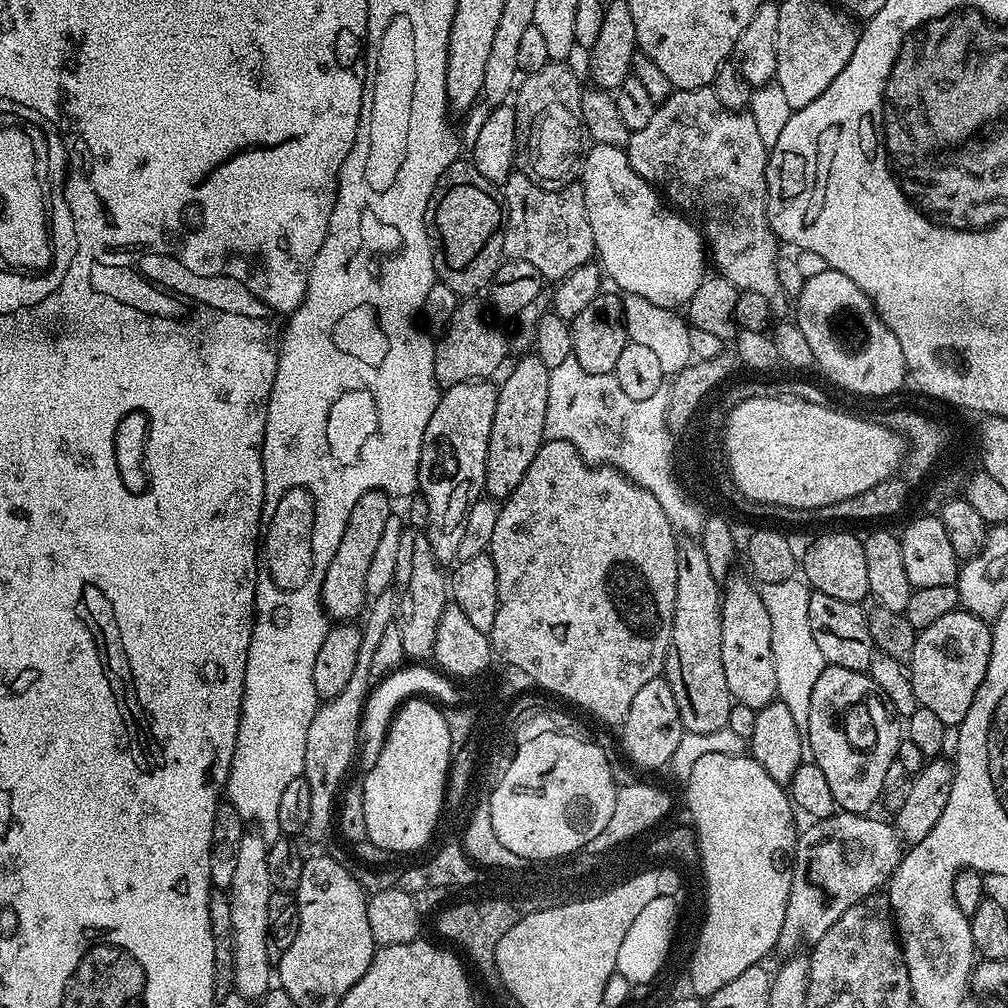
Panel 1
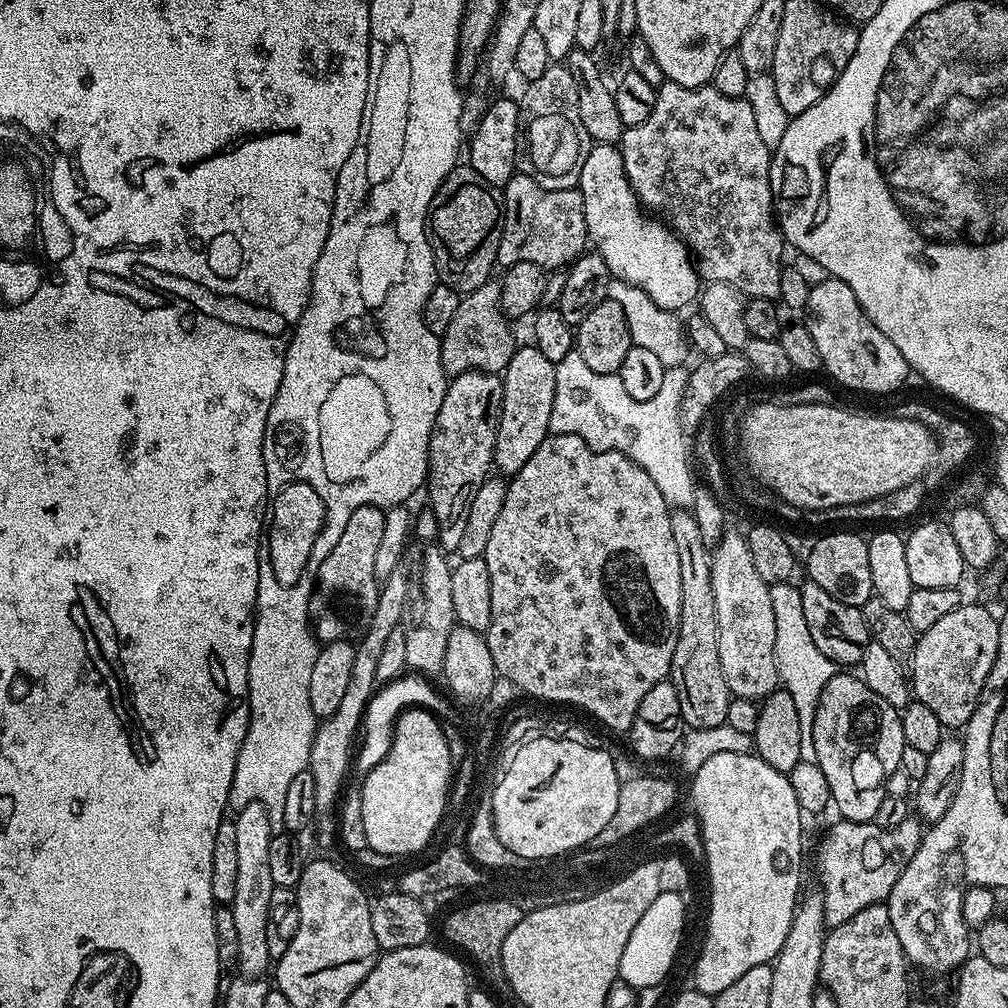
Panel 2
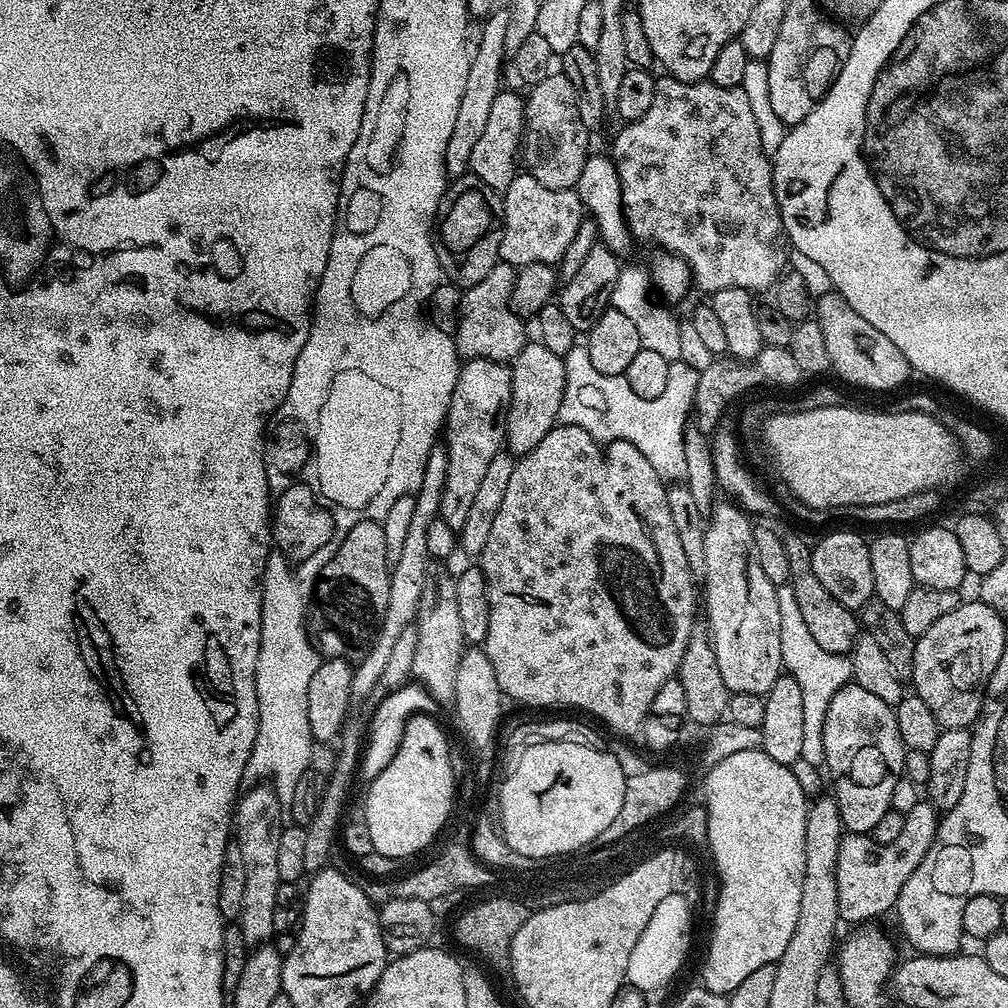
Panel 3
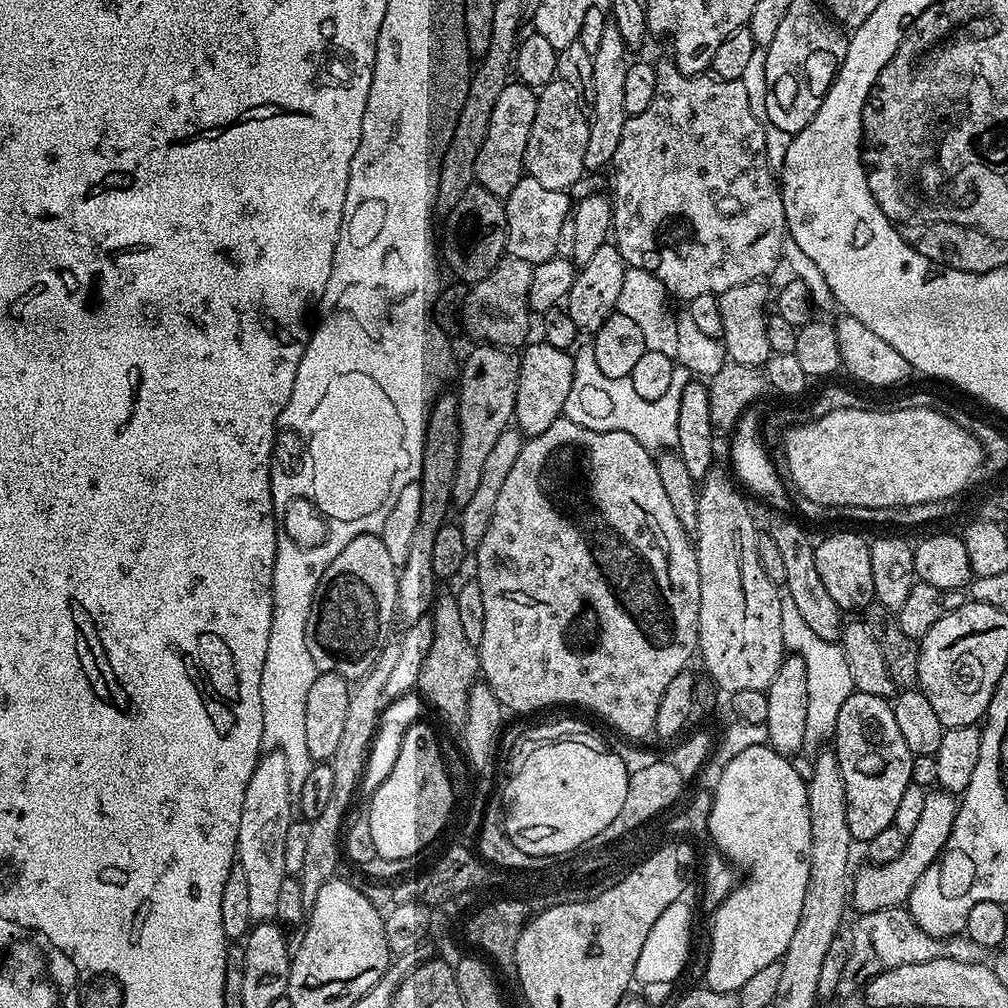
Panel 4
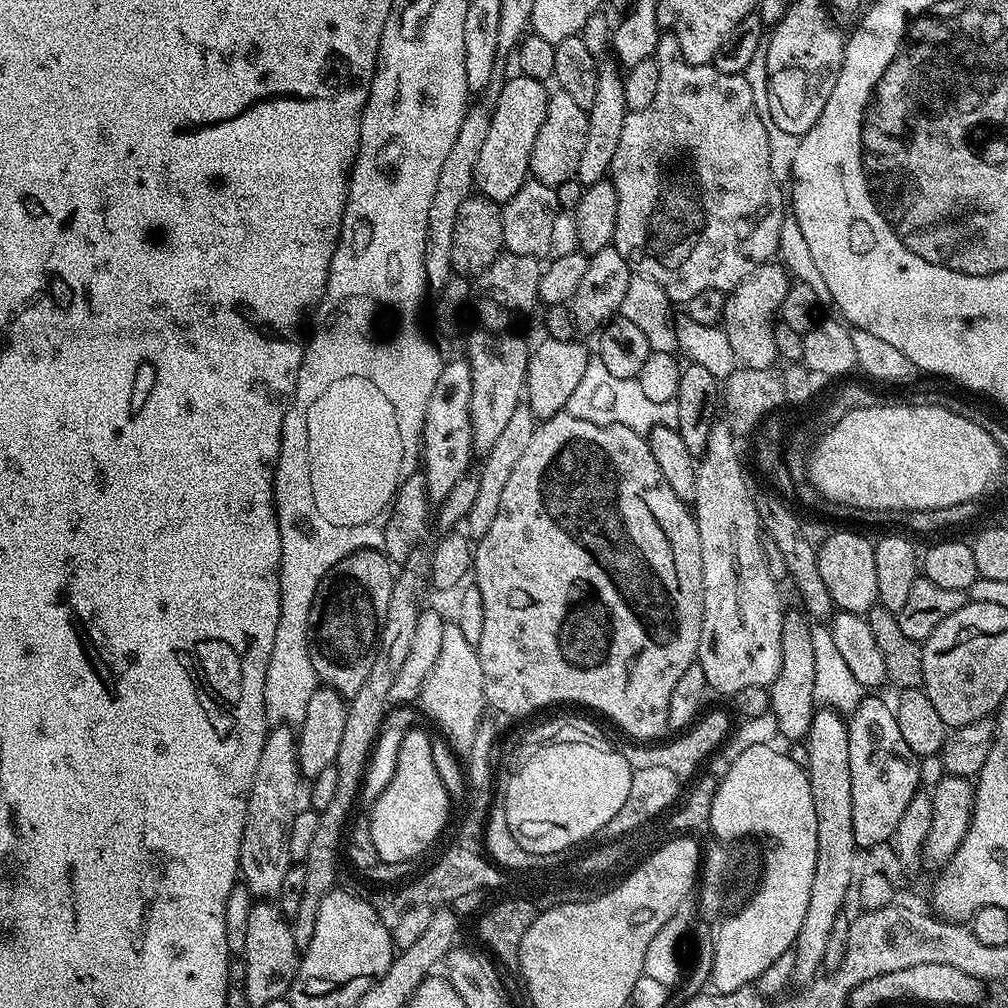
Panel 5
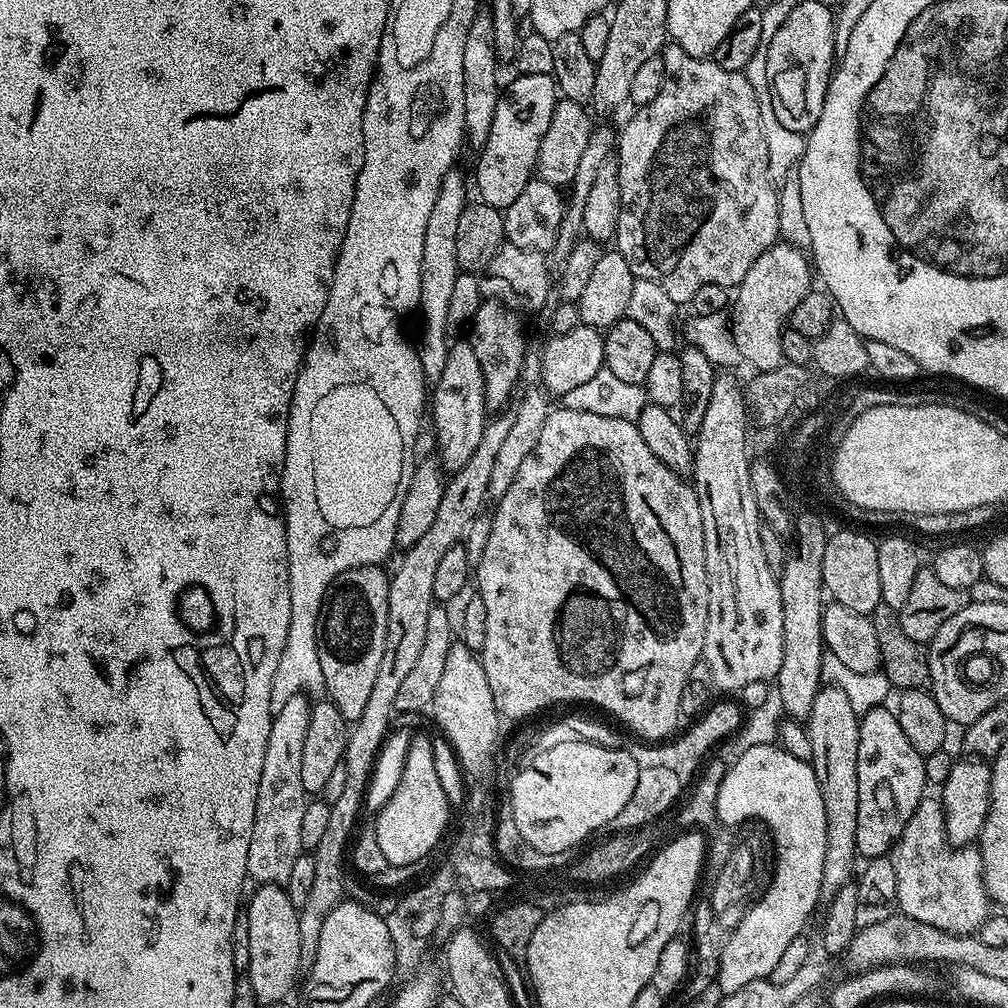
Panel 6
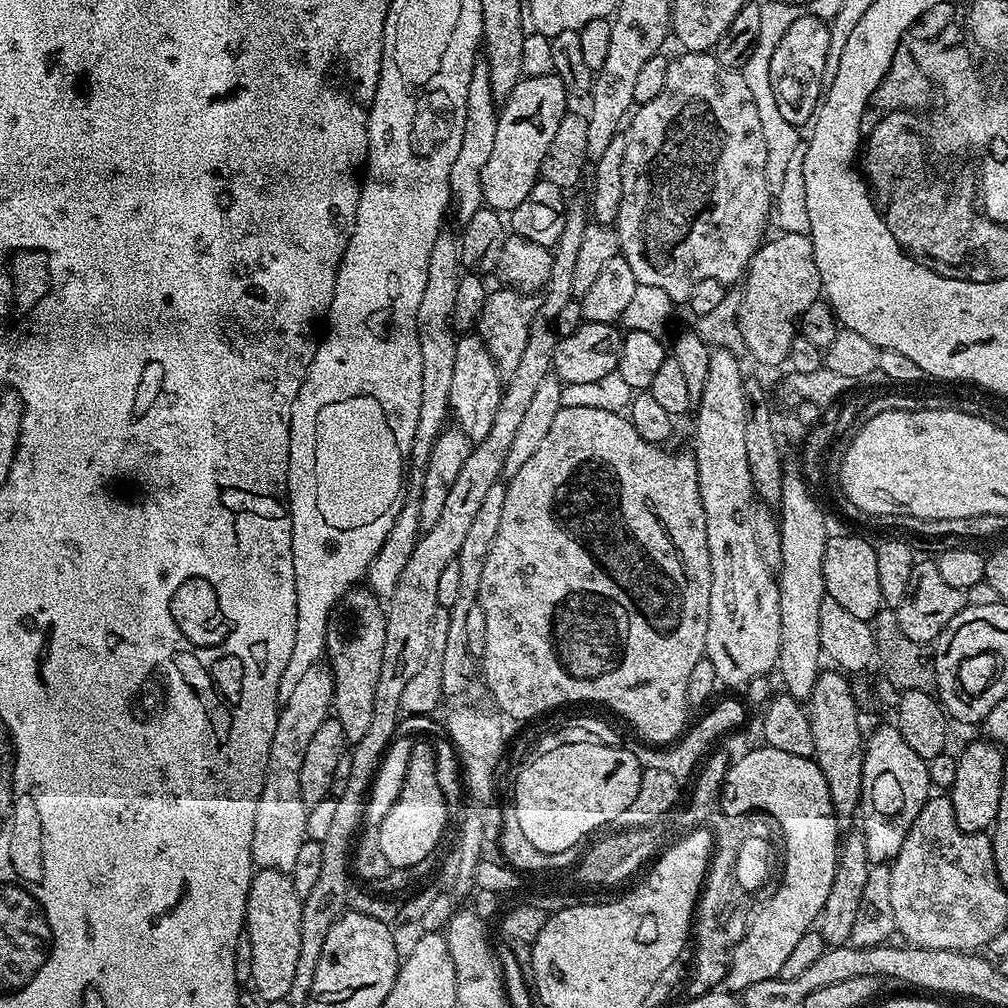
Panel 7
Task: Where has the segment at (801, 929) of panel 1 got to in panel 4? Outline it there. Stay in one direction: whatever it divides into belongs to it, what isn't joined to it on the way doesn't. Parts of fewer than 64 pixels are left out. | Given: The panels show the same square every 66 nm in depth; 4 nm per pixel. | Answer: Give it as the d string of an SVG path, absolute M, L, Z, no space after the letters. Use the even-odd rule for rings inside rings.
M943 790L926 791L926 806L922 806L922 818L918 818L918 826L907 837L903 850L885 864L865 863L860 873L855 873L854 887L850 892L850 904L857 913L873 912L883 908L899 908L905 903L914 890L918 878L926 874L926 870L933 867L940 859L946 842L950 838L950 830L954 826L958 800L951 792Z

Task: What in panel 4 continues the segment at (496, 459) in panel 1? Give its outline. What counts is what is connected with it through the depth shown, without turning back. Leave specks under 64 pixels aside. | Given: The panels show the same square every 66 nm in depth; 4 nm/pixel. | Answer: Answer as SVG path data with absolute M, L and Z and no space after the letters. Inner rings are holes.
M532 342L519 353L519 357L514 424L525 437L537 436L546 430L546 426L550 426L550 422L561 419L570 386L574 382L574 356L571 351L543 342Z

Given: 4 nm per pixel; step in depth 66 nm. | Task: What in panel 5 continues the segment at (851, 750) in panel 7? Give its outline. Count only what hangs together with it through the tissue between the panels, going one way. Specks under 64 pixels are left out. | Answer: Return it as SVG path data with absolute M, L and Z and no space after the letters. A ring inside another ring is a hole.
M821 707L814 714L806 743L810 754L806 771L810 794L814 794L814 814L818 814L818 858L814 864L814 883L810 886L810 903L806 906L806 914L802 917L802 926L794 945L796 957L792 978L800 986L811 984L821 971L830 930L834 930L834 922L841 919L840 907L847 902L848 891L851 888L853 891L854 877L858 872L858 849L854 842L854 794L850 794L850 738L845 717L835 708Z

